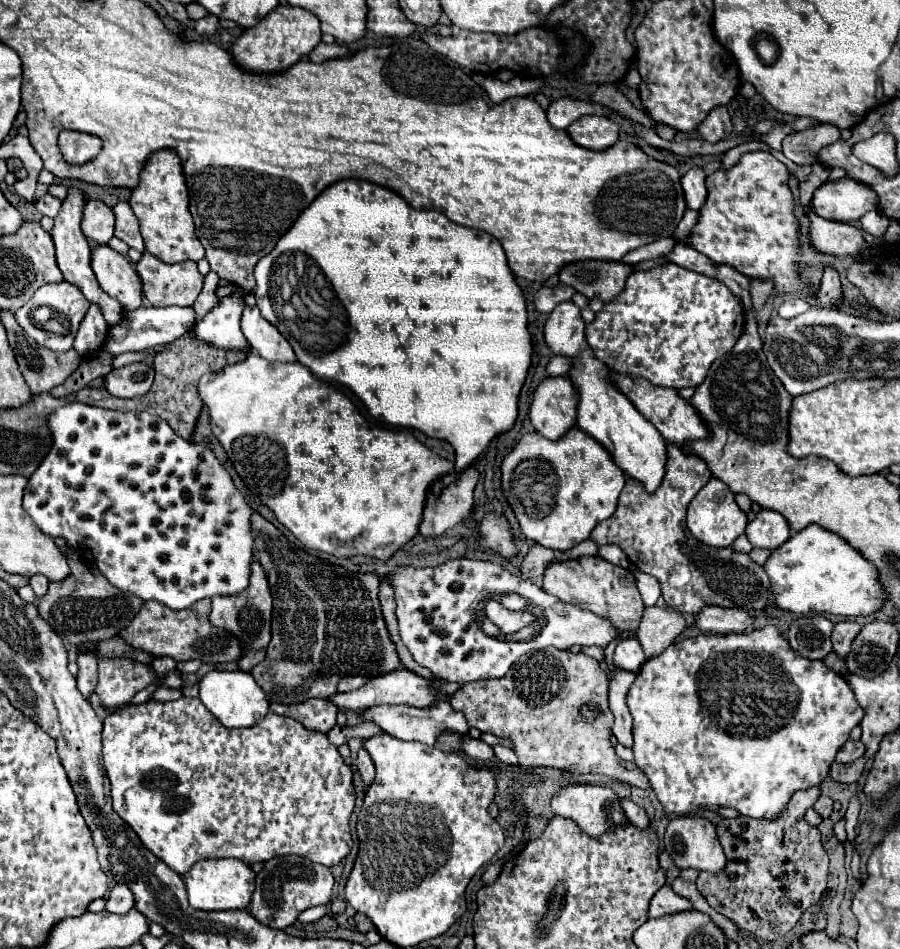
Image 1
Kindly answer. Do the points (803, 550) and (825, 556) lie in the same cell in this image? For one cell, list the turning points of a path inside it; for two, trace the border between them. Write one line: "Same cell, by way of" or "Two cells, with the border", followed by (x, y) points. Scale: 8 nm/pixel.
Same cell, by way of (814, 561)

